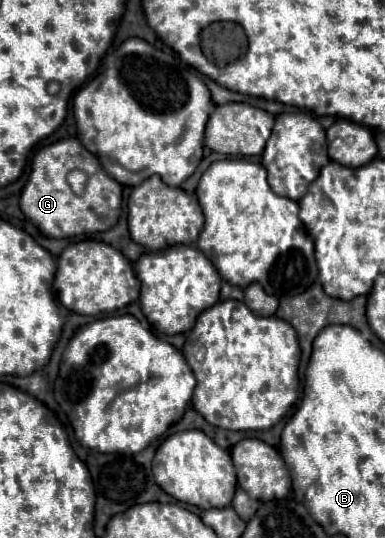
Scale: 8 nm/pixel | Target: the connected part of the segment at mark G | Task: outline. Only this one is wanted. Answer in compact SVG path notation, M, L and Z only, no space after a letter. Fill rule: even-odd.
M65 139L53 145L43 147L33 163L31 163L31 175L27 185L21 191L21 211L27 219L31 219L47 237L53 239L65 239L75 237L83 233L99 233L111 229L121 215L121 197L123 187L111 179L103 167L99 167L99 161L95 155L91 155L77 139ZM73 169L81 169L89 175L85 193L79 197L71 191L67 185L67 173Z

